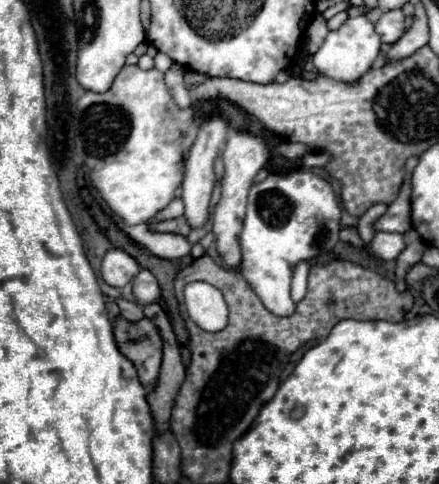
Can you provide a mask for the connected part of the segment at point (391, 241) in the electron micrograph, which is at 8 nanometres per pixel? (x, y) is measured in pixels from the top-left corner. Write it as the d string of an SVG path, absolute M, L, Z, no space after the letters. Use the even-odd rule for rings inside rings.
M376 233L370 243L370 253L382 259L396 259L404 251L404 235L402 233Z

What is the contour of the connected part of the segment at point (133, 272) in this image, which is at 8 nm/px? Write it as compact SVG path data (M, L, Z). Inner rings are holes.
M110 249L102 259L102 279L112 287L124 287L140 273L138 261L122 249Z

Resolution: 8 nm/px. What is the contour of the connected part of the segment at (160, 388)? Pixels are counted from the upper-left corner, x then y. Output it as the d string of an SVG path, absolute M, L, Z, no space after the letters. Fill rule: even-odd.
M150 303L144 307L144 315L152 317L152 321L156 323L156 327L162 335L162 341L164 341L164 357L162 357L158 383L148 393L148 403L150 403L154 421L156 421L156 429L164 431L164 429L168 429L168 419L170 419L170 411L174 405L174 397L186 377L186 369L182 365L180 349L178 349L176 337L172 333L172 325L170 325L164 309L158 303Z

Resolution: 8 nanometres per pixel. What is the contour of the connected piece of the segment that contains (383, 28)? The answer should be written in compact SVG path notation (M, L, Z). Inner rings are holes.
M402 9L382 13L380 19L376 21L376 31L380 33L384 43L388 43L388 45L396 43L404 33L404 13L402 13Z

